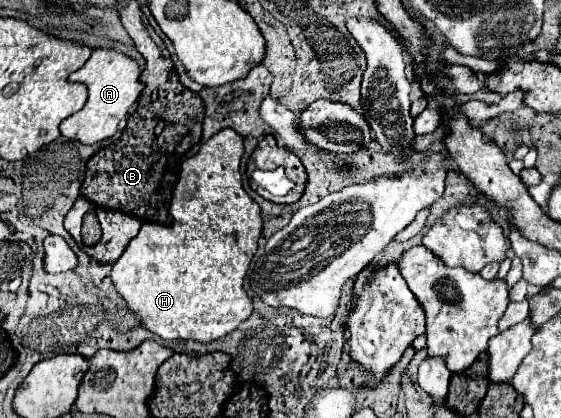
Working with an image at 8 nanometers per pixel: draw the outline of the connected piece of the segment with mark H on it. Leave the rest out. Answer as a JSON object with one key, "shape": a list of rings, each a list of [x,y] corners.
{"shape":[[[222,129],[220,133],[210,137],[194,157],[190,157],[182,163],[180,177],[178,177],[178,183],[174,187],[172,201],[170,201],[170,223],[144,223],[140,227],[140,233],[128,243],[122,257],[112,267],[110,277],[116,285],[116,291],[126,299],[128,307],[138,313],[138,319],[142,321],[142,325],[146,325],[148,331],[160,335],[162,339],[170,339],[170,341],[174,341],[174,339],[194,339],[194,341],[208,343],[208,341],[214,341],[214,339],[220,339],[220,337],[226,337],[228,333],[232,333],[242,321],[246,321],[250,317],[250,313],[254,309],[252,307],[252,297],[244,291],[244,277],[246,277],[250,261],[252,261],[252,257],[258,249],[258,239],[262,237],[262,215],[260,215],[258,203],[254,203],[250,199],[250,195],[242,189],[242,175],[240,175],[242,155],[244,155],[244,143],[242,143],[242,137],[234,129]]]}

